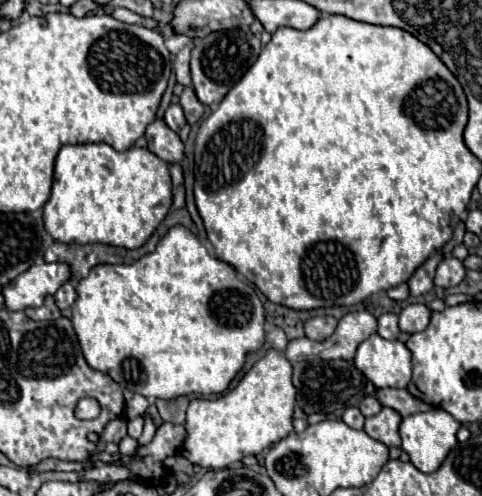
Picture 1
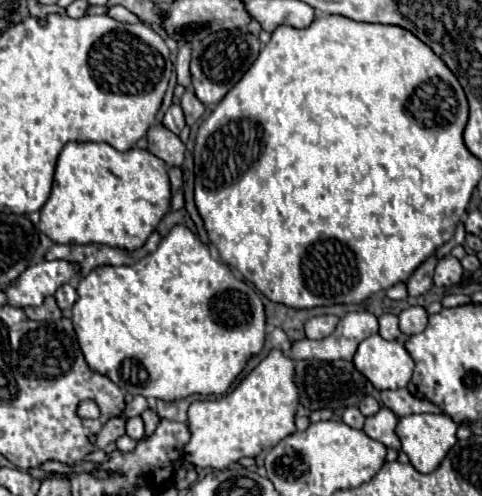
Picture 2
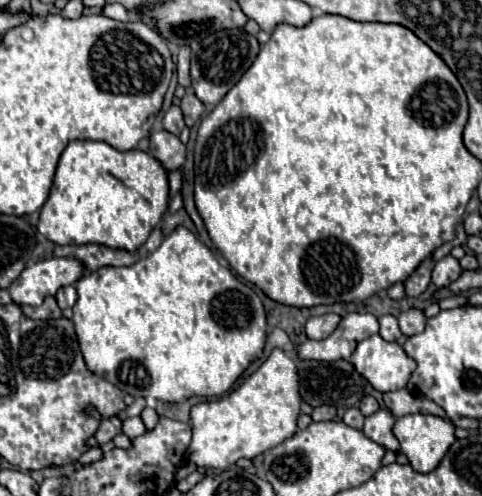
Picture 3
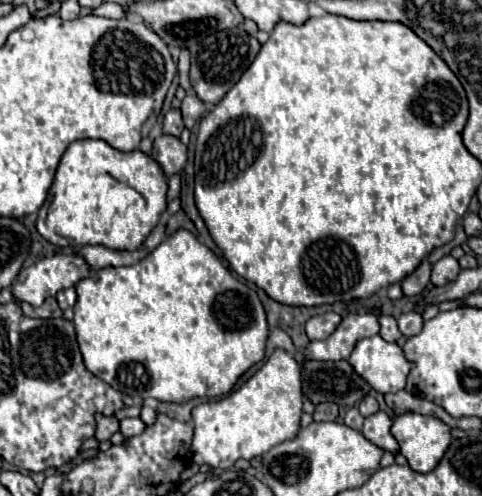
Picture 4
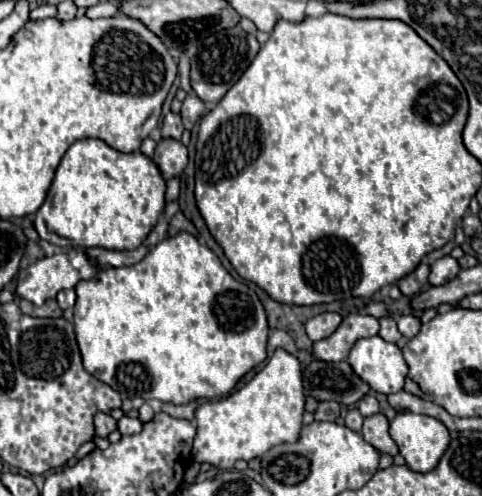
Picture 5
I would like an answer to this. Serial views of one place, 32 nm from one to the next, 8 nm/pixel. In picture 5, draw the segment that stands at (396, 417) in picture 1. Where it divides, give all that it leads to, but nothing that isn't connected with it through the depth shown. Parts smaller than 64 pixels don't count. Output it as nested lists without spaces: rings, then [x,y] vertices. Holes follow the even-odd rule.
[[[374,414],[374,416],[368,416],[364,420],[364,428],[362,428],[362,436],[366,442],[370,442],[374,448],[378,448],[382,454],[390,454],[390,456],[396,456],[398,454],[398,446],[396,442],[392,440],[392,436],[388,434],[388,418],[384,414]]]

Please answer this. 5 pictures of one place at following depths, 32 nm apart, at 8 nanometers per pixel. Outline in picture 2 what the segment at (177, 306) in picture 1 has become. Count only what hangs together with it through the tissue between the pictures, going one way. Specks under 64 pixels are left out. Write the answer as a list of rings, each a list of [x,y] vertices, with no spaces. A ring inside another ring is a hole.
[[[174,226],[158,244],[158,248],[144,256],[142,260],[138,260],[132,266],[98,266],[94,268],[88,276],[80,278],[78,286],[78,300],[72,306],[72,324],[78,336],[78,344],[80,350],[88,362],[88,366],[94,372],[100,372],[104,376],[108,376],[114,384],[118,384],[120,388],[128,390],[130,394],[140,394],[144,398],[158,398],[158,400],[180,400],[186,398],[190,394],[202,394],[202,396],[212,396],[212,394],[224,394],[230,384],[236,380],[236,376],[242,372],[242,368],[246,366],[248,358],[258,354],[264,346],[264,328],[266,328],[266,318],[264,318],[264,304],[258,298],[256,290],[252,286],[248,286],[246,282],[238,280],[232,270],[222,264],[220,260],[214,260],[208,252],[208,248],[186,228],[186,226]]]

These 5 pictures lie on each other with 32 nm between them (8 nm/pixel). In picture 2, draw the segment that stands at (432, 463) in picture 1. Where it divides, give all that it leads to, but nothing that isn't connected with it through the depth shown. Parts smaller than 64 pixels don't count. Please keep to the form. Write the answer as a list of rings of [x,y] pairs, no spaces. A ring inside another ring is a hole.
[[[410,414],[400,418],[396,426],[396,434],[402,440],[402,450],[408,454],[410,464],[418,472],[434,472],[444,460],[446,452],[456,444],[458,422],[454,422],[448,414]]]

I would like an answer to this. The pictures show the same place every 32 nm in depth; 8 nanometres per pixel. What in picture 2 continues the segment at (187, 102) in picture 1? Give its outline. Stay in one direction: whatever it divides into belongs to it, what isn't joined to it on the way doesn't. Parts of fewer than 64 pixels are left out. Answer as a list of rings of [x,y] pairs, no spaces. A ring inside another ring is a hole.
[[[186,88],[186,92],[180,98],[180,106],[184,110],[188,126],[192,126],[194,122],[198,122],[202,118],[202,114],[204,114],[204,104],[196,98],[196,94],[194,94],[192,88]]]

